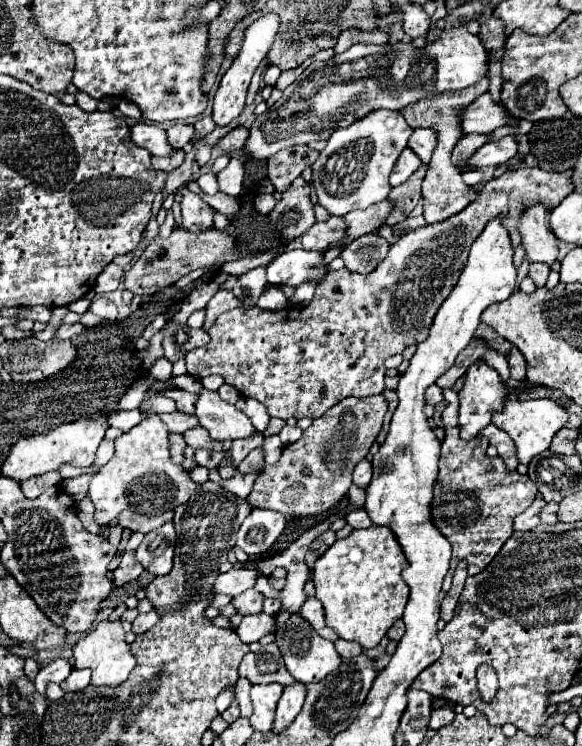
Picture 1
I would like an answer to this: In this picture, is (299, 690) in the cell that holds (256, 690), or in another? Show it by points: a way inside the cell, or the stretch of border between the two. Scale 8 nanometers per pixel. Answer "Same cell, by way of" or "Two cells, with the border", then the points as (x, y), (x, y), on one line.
Two cells, with the border (270, 732), (273, 726), (274, 712), (277, 703), (279, 702), (281, 695), (283, 694), (284, 688)

